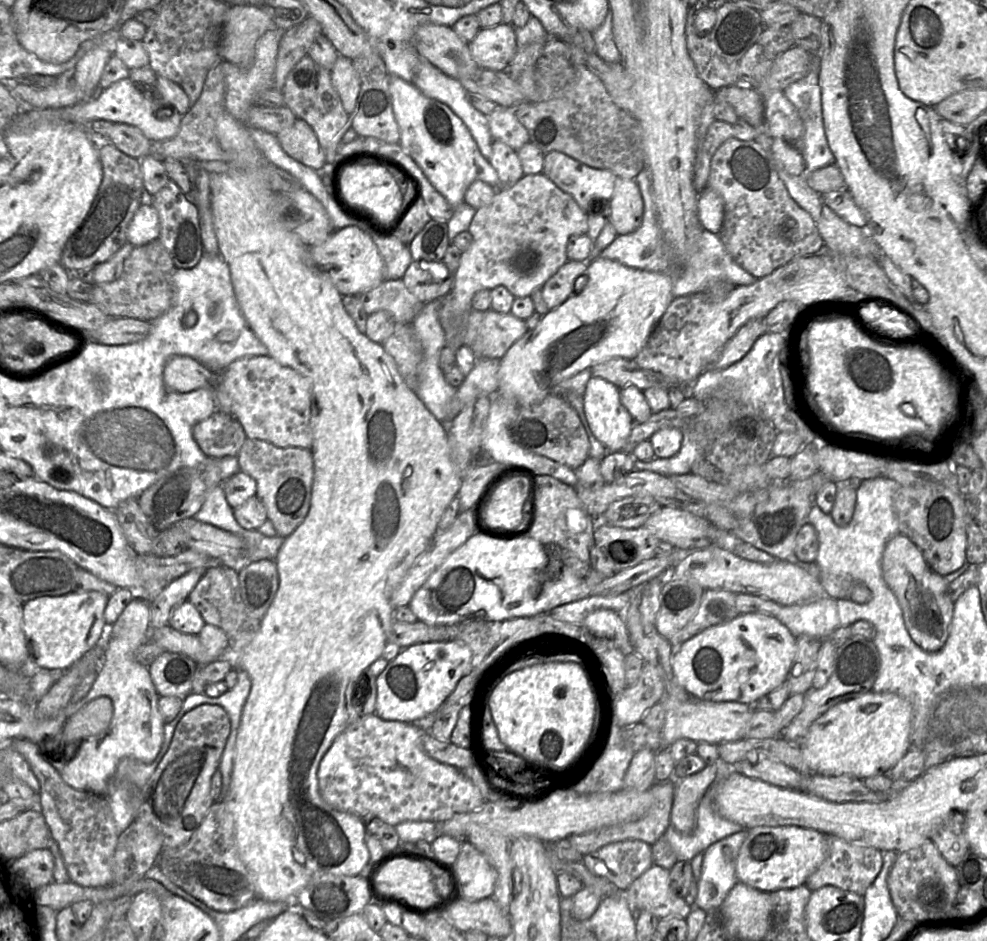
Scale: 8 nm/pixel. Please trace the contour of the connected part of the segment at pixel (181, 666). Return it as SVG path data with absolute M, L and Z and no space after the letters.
M164 652L149 665L148 669L159 696L184 699L192 692L197 664L187 655Z

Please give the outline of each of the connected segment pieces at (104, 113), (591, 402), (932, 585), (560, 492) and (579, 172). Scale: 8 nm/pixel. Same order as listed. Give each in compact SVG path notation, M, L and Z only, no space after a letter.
M130 77L121 79L105 88L97 99L92 97L83 105L67 110L71 120L88 121L89 130L93 120L102 119L112 123L124 123L137 127L152 142L173 138L179 132L182 115L168 105L159 102L146 86L133 82Z
M592 376L583 394L590 431L609 452L624 450L634 424L621 403L619 389L604 378Z
M900 532L885 545L881 571L886 585L898 600L912 640L926 652L939 651L949 636L953 617L954 602L948 594L949 582L930 569L920 549Z
M536 475L535 514L529 537L543 545L556 544L572 552L581 561L590 562L590 550L594 546L594 530L595 520L587 513L574 487L549 475Z
M559 151L545 153L542 173L558 188L571 195L580 208L587 213L598 206L594 203L609 202L618 180L618 177L609 170L592 168Z

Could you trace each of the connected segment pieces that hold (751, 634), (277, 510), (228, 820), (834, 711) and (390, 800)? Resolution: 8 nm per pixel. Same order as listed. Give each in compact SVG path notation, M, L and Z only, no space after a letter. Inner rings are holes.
M741 613L675 648L672 669L677 682L696 699L753 705L788 678L796 652L797 638L775 616Z
M246 438L238 453L240 471L256 482L256 497L263 503L268 520L283 538L291 535L306 518L311 504L314 477L313 455L299 447L277 447L261 439Z
M203 704L188 711L178 723L167 753L141 789L141 805L134 820L149 824L162 835L163 851L156 863L162 873L209 908L224 913L240 909L257 899L238 852L232 817L226 804L221 800L214 802L211 795L211 778L219 767L230 730L229 716L218 705Z
M869 691L832 706L811 724L800 741L810 774L849 775L861 780L884 774L911 747L911 719L910 703L894 693Z
M375 713L358 717L357 720L355 720L336 737L319 764L317 776L319 791L323 800L339 810L357 815L365 822L378 818L392 826L396 826L405 821L443 822L450 820L457 814L471 812L482 807L485 802L483 795L478 787L464 775L461 769L455 768L448 764L440 763L426 753L423 747L423 736L425 732L428 731L424 731L419 727L414 726L412 723L384 720Z

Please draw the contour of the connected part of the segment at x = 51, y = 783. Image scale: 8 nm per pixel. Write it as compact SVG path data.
M16 738L11 745L29 764L40 784L41 813L51 837L61 852L69 881L84 887L106 887L114 883L114 861L119 832L107 798L88 791L77 790L67 785L54 765L39 752L39 747L25 738Z

